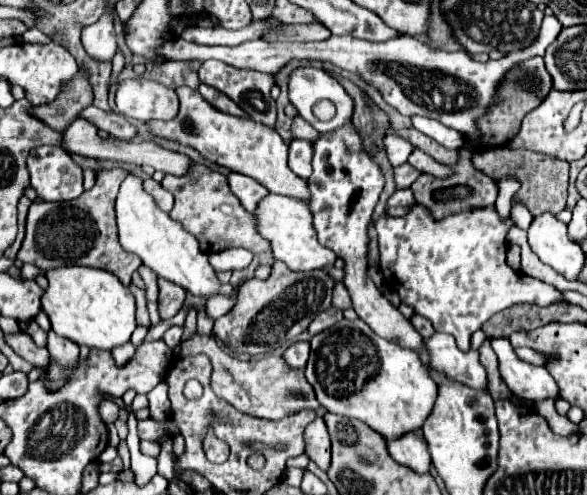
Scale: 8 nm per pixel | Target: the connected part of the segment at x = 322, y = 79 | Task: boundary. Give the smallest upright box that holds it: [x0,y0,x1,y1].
[290,68,354,132]

